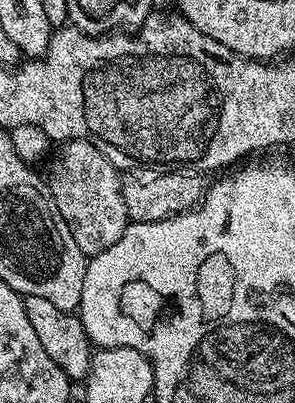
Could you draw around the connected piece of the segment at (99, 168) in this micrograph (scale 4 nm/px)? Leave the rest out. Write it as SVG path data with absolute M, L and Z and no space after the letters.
M72 139L63 143L56 155L53 153L52 167L46 173L48 190L54 204L66 220L78 248L86 255L94 255L110 248L128 227L129 217L120 191L121 175L115 166L86 140Z

